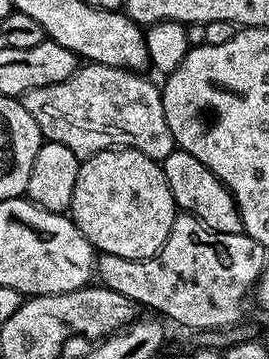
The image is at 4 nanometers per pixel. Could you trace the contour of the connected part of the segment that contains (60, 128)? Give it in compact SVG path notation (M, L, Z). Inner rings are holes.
M87 62L68 81L26 92L24 102L49 142L68 145L80 157L130 147L161 161L175 151L176 144L164 117L159 84L149 83L146 77L124 67Z

